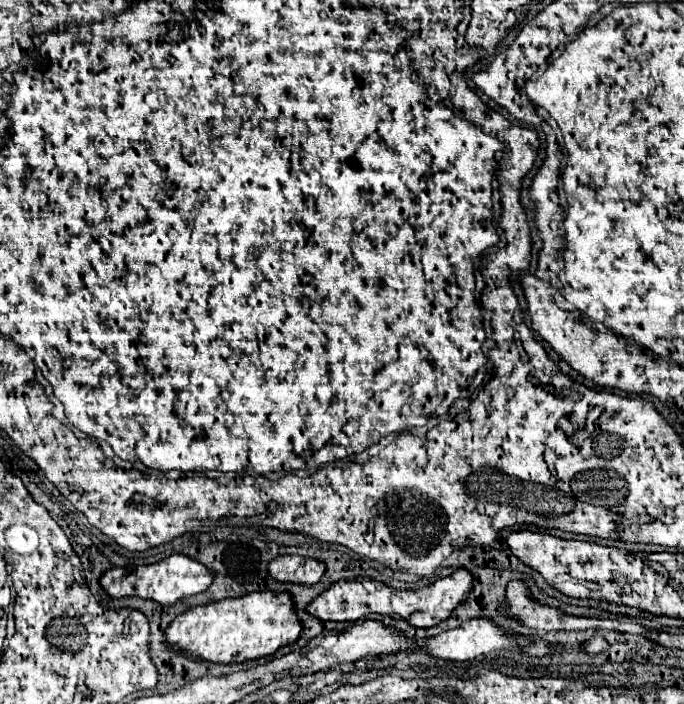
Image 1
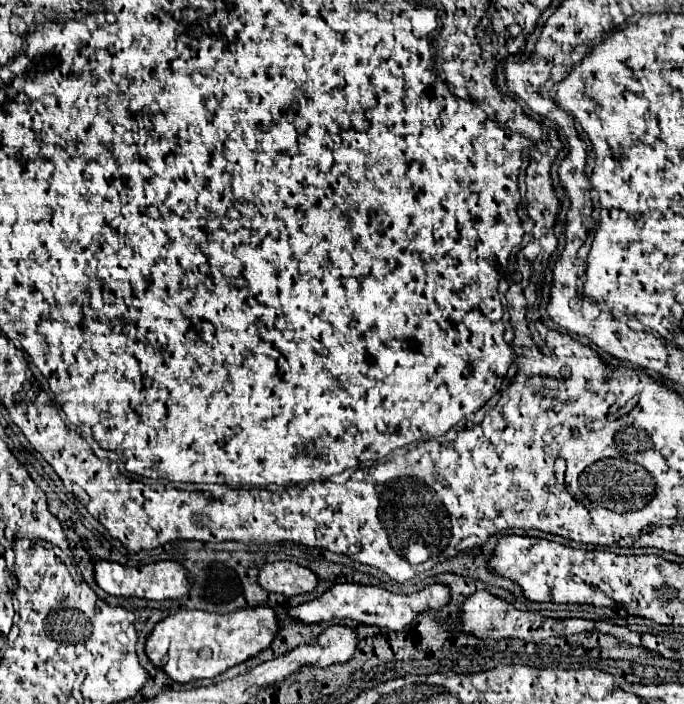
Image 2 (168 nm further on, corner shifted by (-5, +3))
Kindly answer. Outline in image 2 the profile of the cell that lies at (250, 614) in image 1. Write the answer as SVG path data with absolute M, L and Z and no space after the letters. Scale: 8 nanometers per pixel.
M268 606L256 610L236 610L236 614L220 616L200 610L182 610L160 620L146 638L146 656L170 680L188 684L192 680L214 678L228 668L266 650L278 632L276 614Z

